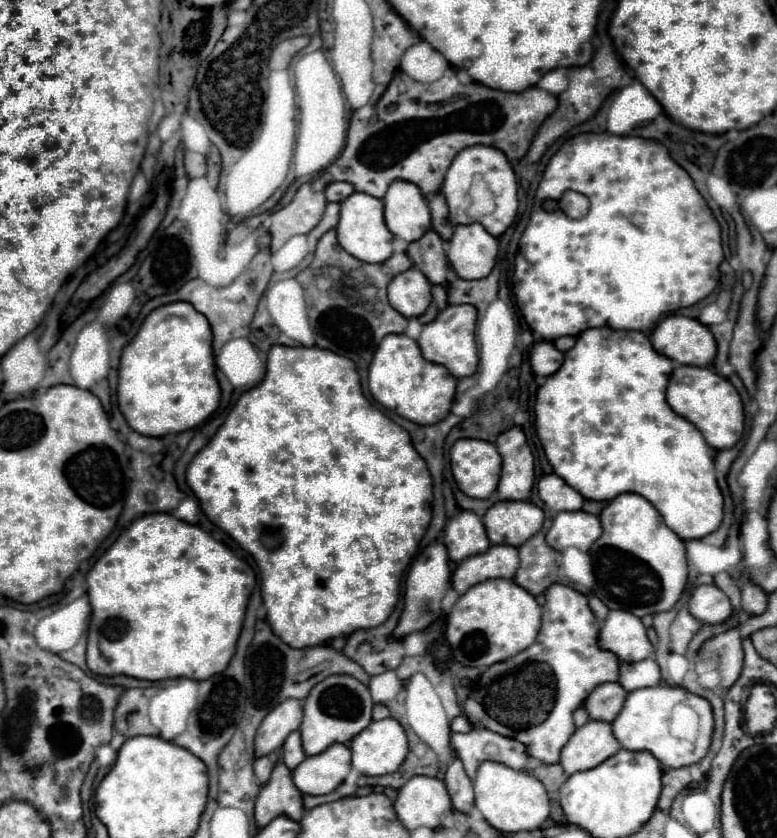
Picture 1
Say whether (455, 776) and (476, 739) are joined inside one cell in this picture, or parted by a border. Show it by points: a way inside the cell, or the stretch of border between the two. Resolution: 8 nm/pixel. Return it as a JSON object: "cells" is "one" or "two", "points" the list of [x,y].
{"cells":"two","points":[[452,753],[460,759],[468,777],[473,780]]}

